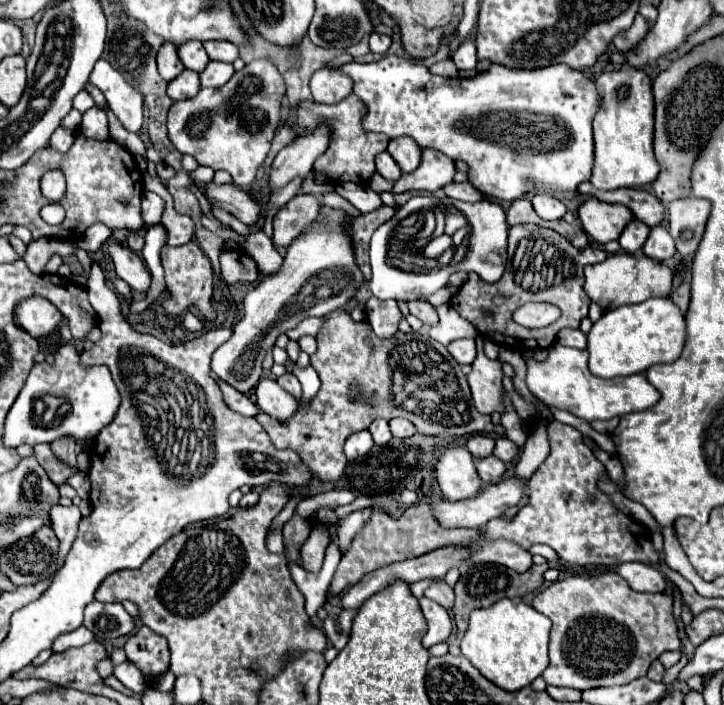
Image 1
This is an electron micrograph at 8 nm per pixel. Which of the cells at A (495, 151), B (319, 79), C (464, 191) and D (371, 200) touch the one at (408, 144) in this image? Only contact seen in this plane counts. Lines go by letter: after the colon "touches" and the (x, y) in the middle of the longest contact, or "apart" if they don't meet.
A: touches (409, 137)
B: apart
C: apart
D: apart

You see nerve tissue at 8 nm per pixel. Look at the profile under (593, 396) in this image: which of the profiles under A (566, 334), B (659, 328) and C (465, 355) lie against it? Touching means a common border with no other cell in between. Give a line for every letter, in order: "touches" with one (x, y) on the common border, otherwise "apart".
A: touches (569, 346)
B: touches (606, 378)
C: apart

